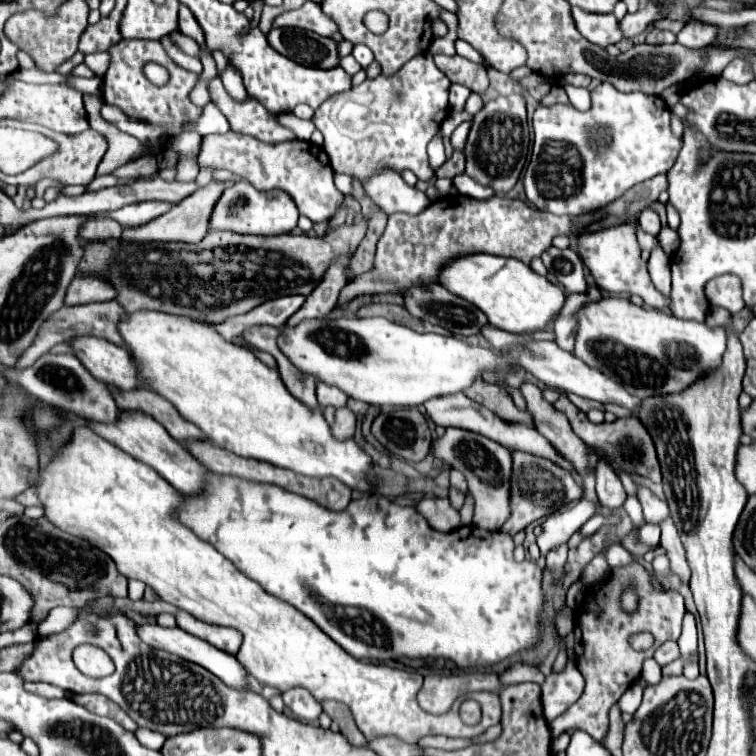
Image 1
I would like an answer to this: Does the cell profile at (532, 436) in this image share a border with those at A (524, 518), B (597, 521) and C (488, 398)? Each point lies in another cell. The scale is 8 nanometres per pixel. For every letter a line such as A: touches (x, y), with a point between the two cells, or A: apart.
A: touches (545, 458)
B: apart
C: touches (495, 413)

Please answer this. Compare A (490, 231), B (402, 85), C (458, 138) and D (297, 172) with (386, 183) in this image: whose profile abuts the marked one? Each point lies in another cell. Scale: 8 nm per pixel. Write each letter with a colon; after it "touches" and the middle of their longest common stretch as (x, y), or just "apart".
A: touches (411, 214)
B: touches (380, 172)
C: apart
D: apart

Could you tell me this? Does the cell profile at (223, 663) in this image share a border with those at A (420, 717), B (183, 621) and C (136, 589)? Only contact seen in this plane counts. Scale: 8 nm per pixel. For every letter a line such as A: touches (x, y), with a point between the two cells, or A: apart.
A: touches (243, 665)
B: touches (206, 641)
C: apart

